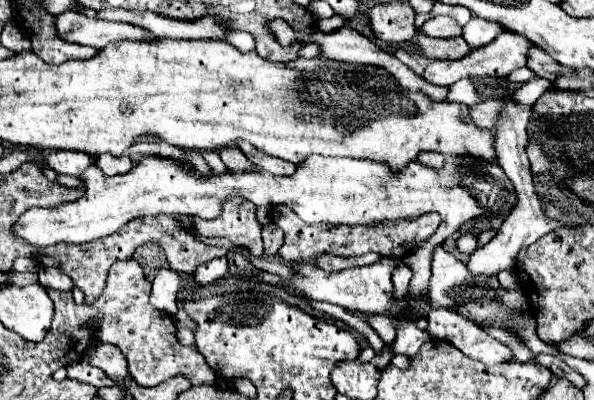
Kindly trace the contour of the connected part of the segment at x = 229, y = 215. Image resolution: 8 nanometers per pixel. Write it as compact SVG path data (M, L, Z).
M252 202L244 204L224 204L222 214L216 220L194 218L194 232L202 236L228 238L238 246L248 248L254 256L262 256L260 222L256 220L256 206Z

